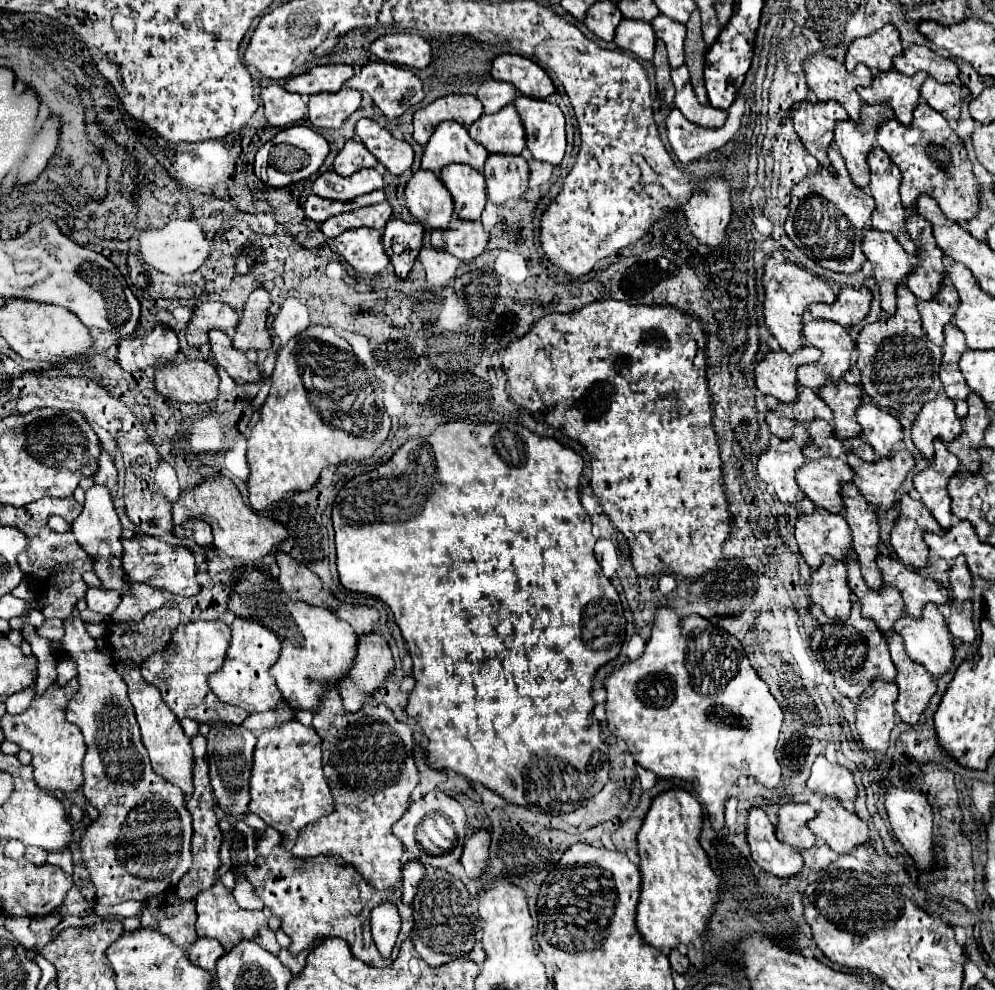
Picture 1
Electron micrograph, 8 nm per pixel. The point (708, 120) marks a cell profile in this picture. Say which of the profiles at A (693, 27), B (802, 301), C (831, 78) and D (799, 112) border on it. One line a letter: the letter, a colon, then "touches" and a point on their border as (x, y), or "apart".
A: touches (692, 86)
B: apart
C: apart
D: apart

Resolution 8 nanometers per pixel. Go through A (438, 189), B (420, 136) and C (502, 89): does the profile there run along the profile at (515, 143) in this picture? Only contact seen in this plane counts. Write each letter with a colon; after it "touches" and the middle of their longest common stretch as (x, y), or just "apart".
A: apart
B: touches (475, 120)
C: touches (499, 110)

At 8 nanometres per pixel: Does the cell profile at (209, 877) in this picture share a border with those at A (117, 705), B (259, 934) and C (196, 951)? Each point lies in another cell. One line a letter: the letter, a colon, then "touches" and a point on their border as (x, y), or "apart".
A: touches (190, 841)
B: touches (204, 889)
C: apart

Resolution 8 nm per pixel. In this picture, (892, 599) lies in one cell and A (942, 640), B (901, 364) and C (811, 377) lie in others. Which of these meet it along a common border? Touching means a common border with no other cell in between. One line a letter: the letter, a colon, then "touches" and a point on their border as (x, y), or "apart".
A: touches (896, 621)
B: apart
C: apart

